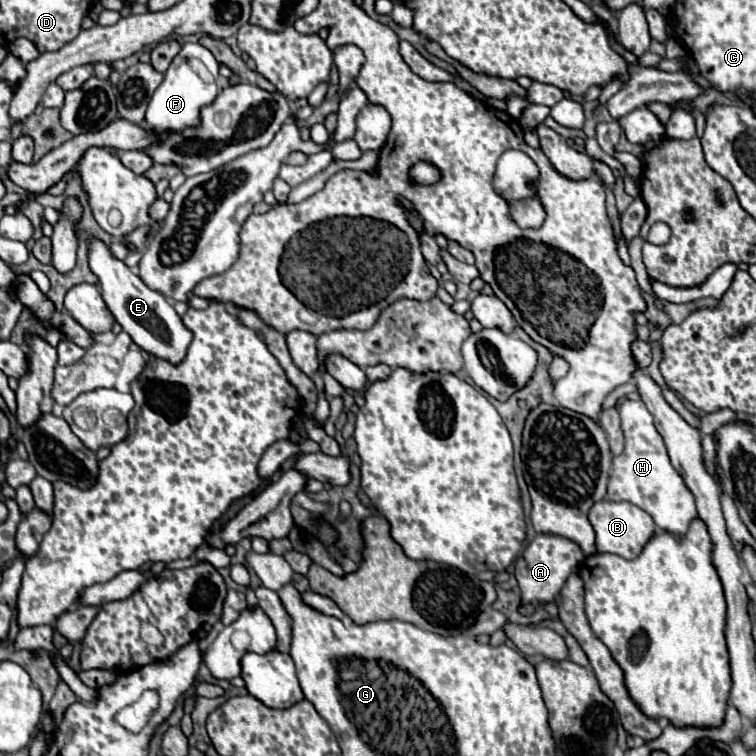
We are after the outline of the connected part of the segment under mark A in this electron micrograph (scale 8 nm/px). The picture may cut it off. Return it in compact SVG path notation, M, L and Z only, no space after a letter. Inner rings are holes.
M546 533L536 535L536 539L518 557L516 567L514 567L518 585L522 591L522 613L530 615L534 611L532 603L542 605L548 601L556 601L568 575L578 571L580 561L584 561L584 553L578 543L574 543L562 535L546 535Z

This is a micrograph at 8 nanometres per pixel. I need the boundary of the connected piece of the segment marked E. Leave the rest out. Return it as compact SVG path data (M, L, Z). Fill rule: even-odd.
M92 237L88 243L88 267L98 277L100 293L116 317L116 321L122 325L122 329L132 337L132 341L148 351L150 355L156 355L160 359L166 359L170 363L180 363L184 359L184 353L192 341L192 333L184 327L180 315L174 311L170 301L162 297L162 293L150 289L134 269L130 269L124 261L116 259L110 251L110 247L102 241Z

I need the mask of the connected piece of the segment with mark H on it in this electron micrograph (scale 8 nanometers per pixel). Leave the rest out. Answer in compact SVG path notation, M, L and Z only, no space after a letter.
M628 399L620 407L620 417L624 431L624 451L614 457L606 497L610 501L630 501L636 507L642 507L662 531L684 535L688 531L690 521L698 515L696 501L686 483L682 481L680 473L672 467L662 435L654 427L652 413L646 409L644 401Z

